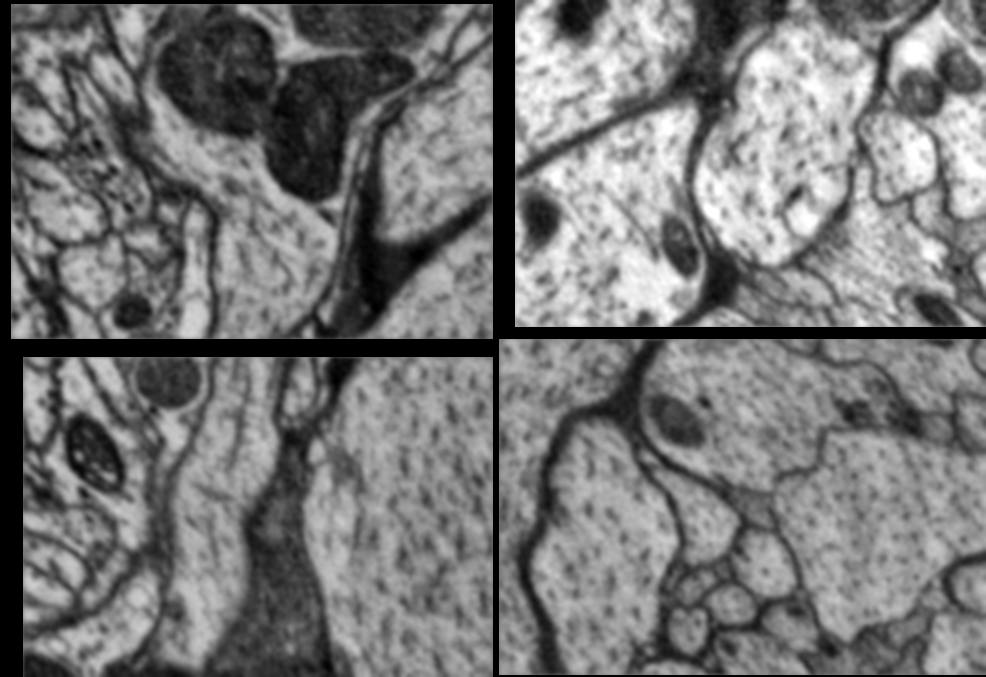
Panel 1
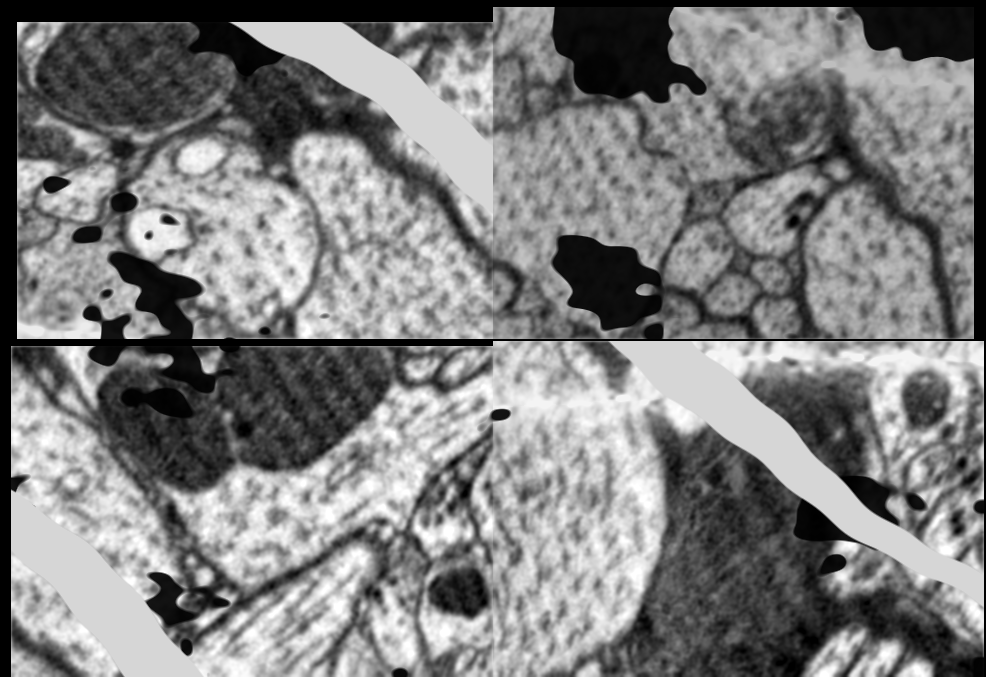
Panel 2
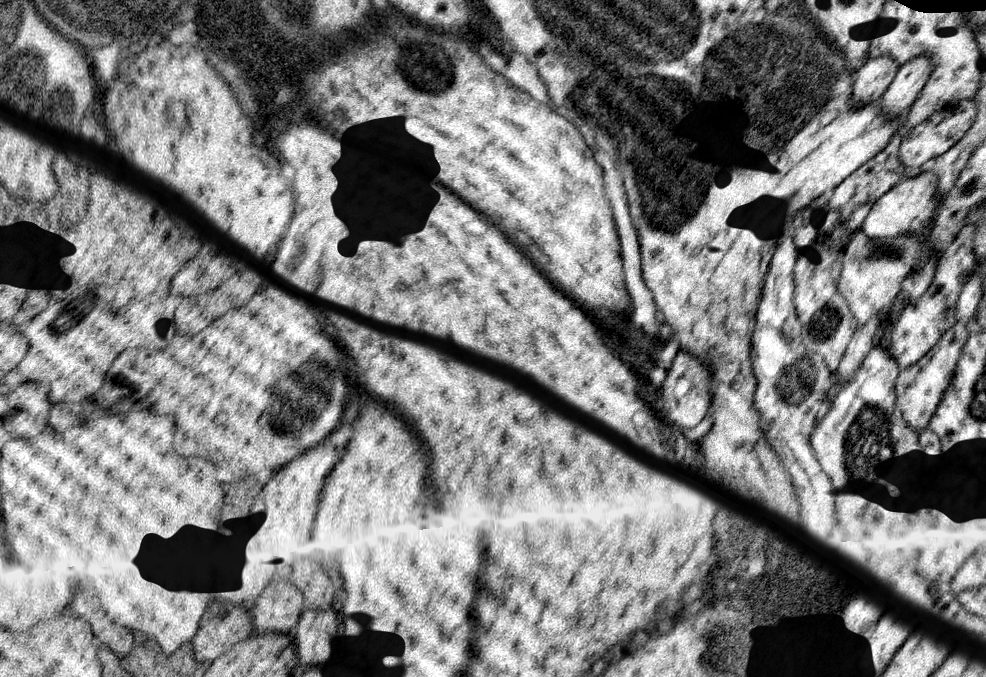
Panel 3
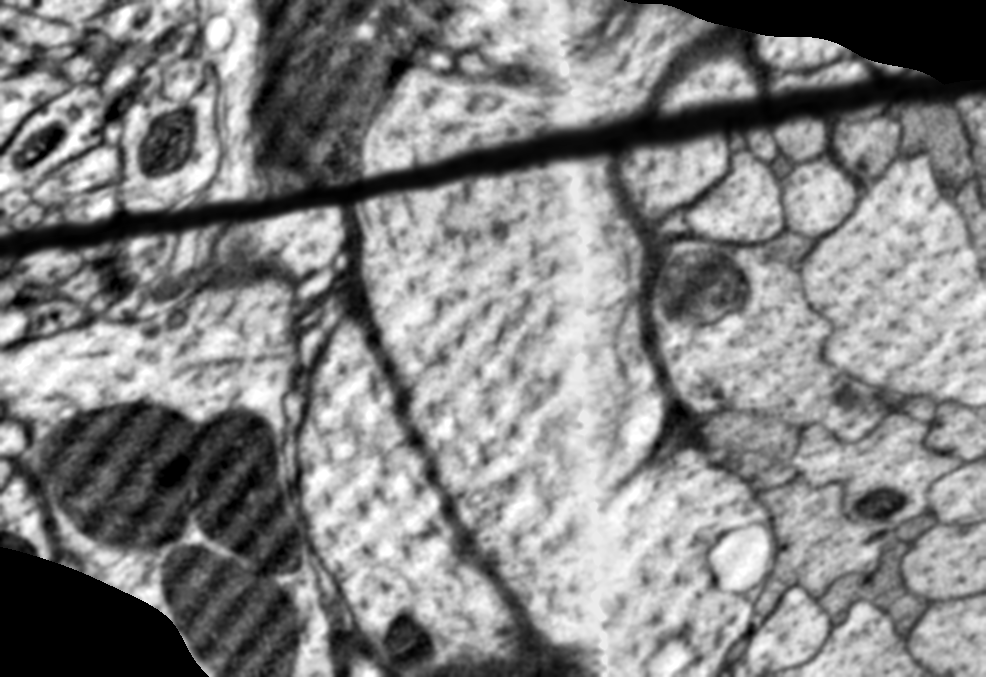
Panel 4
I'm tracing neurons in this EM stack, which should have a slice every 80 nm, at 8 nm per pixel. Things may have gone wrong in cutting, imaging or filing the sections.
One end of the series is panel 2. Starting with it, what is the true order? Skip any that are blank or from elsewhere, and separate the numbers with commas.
2, 4, 3, 1

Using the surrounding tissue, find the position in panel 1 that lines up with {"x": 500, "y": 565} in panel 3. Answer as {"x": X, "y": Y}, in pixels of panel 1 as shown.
{"x": 510, "y": 583}

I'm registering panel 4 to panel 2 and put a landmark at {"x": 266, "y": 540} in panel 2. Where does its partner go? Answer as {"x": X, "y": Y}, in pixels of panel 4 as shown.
{"x": 224, "y": 349}

